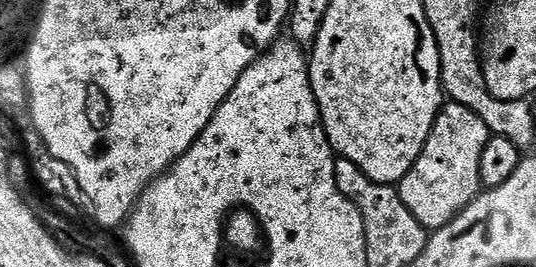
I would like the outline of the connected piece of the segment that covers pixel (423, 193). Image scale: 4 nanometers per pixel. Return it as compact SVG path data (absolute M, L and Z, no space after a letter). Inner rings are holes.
M451 102L445 103L444 107L440 109L438 118L434 122L434 130L430 130L430 138L426 138L426 146L422 150L418 162L414 162L414 166L406 174L406 178L398 185L402 202L406 202L410 214L414 214L414 218L418 218L418 222L424 228L435 230L446 226L463 208L470 206L473 198L480 195L482 191L480 181L482 154L486 150L489 137L490 133L486 122L482 122L482 118L478 118L478 114L474 114L474 110Z

